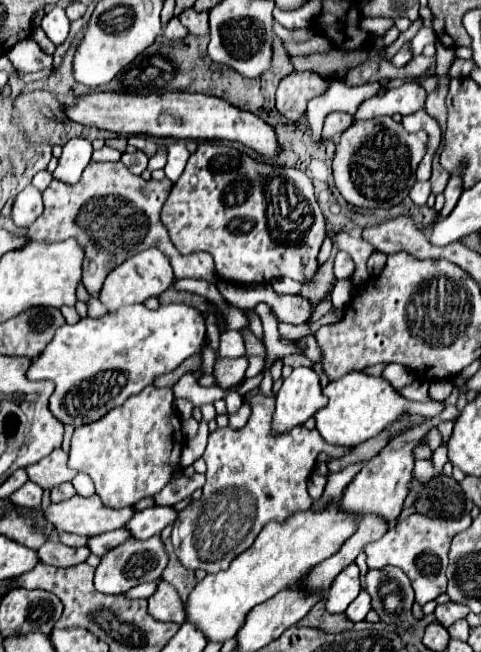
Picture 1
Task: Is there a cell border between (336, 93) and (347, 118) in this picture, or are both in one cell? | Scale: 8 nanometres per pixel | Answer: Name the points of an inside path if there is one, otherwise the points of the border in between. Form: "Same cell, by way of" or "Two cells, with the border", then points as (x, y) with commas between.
Two cells, with the border (322, 139), (324, 120), (329, 113), (349, 112), (354, 114)

